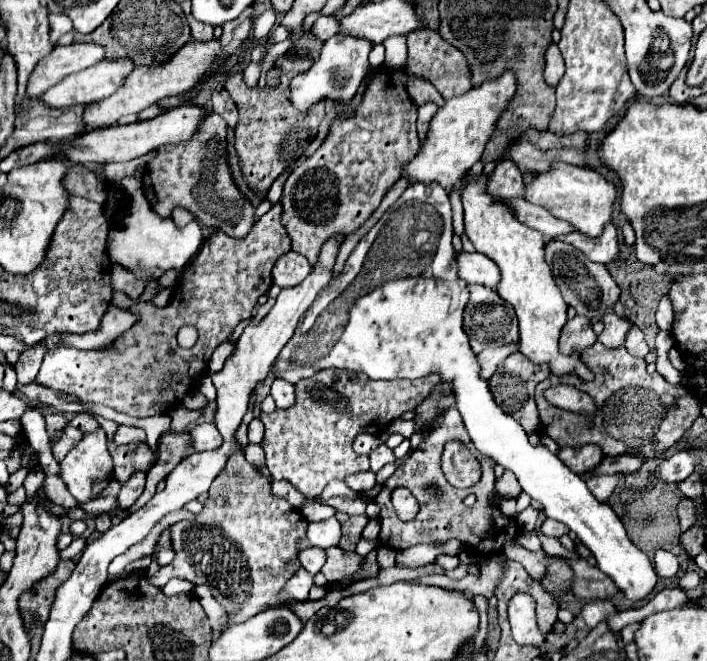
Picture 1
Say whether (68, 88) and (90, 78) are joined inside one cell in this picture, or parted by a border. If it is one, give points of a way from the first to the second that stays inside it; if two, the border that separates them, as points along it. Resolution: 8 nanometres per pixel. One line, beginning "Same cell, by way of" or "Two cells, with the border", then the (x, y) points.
Same cell, by way of (79, 84)

